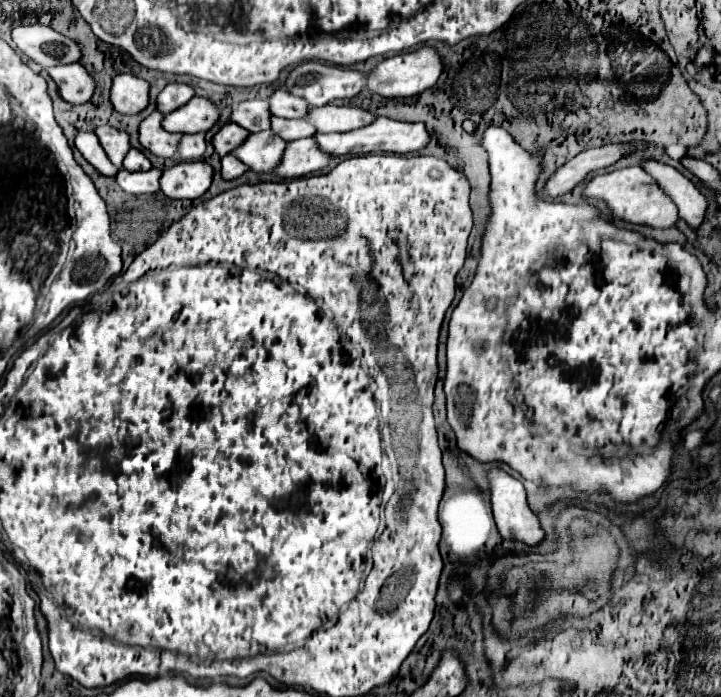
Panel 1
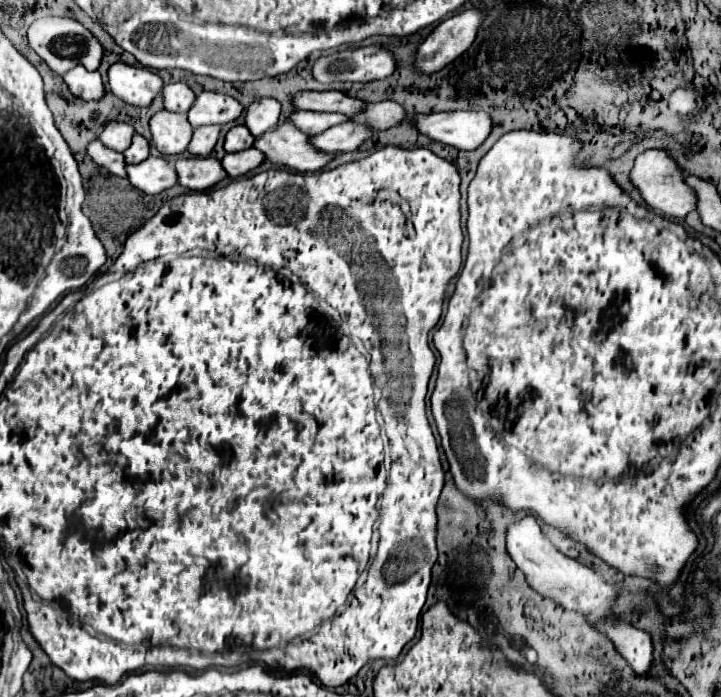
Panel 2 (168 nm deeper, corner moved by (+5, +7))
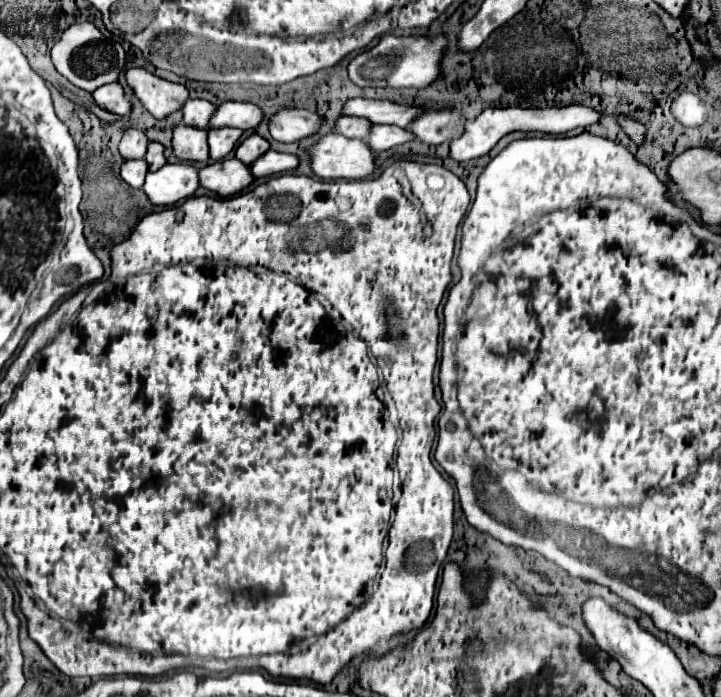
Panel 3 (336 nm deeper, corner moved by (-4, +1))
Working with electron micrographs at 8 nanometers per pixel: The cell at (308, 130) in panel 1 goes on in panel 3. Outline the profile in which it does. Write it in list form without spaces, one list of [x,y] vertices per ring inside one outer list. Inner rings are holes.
[[[340,117],[336,123],[334,133],[342,133],[344,137],[358,137],[358,139],[366,139],[370,135],[372,123],[366,117]]]

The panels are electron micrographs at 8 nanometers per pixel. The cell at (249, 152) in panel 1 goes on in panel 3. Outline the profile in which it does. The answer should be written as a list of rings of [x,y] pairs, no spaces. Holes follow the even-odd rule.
[[[332,133],[310,147],[312,169],[322,179],[364,179],[374,173],[376,159],[362,139]]]

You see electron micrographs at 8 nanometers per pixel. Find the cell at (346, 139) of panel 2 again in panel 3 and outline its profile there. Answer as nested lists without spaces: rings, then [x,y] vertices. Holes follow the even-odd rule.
[[[374,125],[370,131],[370,147],[380,153],[386,149],[392,149],[396,145],[404,145],[408,141],[414,139],[414,133],[410,133],[408,129],[400,129],[394,125]]]

